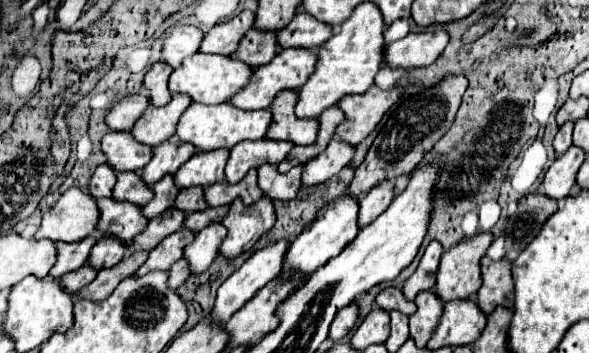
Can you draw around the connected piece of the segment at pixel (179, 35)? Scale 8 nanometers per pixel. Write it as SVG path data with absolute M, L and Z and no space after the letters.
M191 25L173 27L171 33L163 41L161 61L177 69L185 57L197 53L201 39L203 39L203 33L197 27L191 27Z

